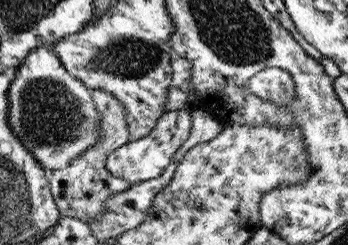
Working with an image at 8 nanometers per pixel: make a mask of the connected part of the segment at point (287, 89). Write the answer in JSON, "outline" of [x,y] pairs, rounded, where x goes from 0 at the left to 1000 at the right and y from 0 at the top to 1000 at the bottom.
{"outline":[[[767,273],[747,286],[747,306],[724,306],[713,363],[784,429],[825,429],[848,396],[845,327],[805,278]]]}

